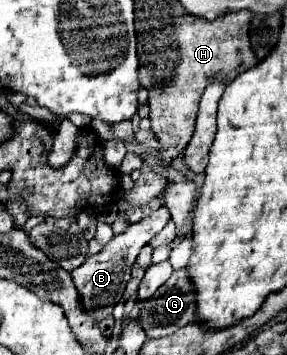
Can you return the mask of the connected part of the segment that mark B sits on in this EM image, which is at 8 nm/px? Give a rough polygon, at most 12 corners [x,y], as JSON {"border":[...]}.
{"border":[[168,207],[90,255],[72,281],[86,309],[116,305],[138,251],[168,223]]}

